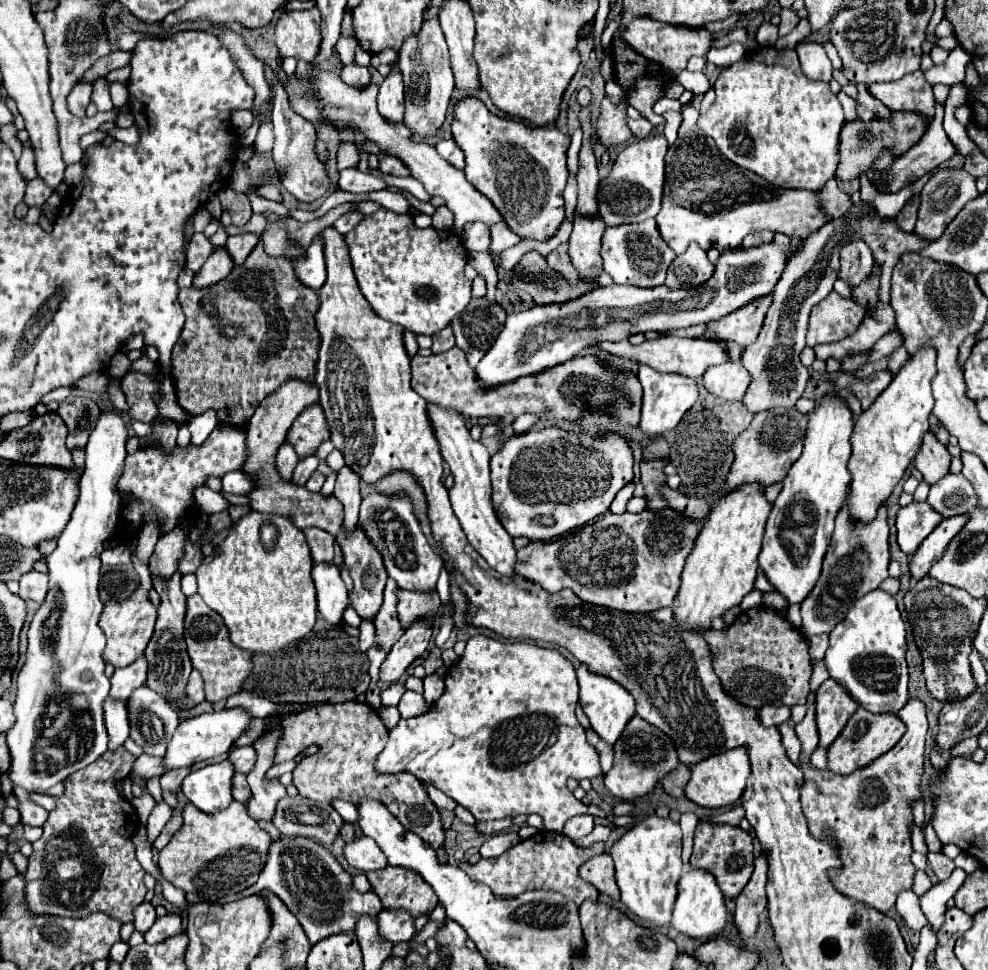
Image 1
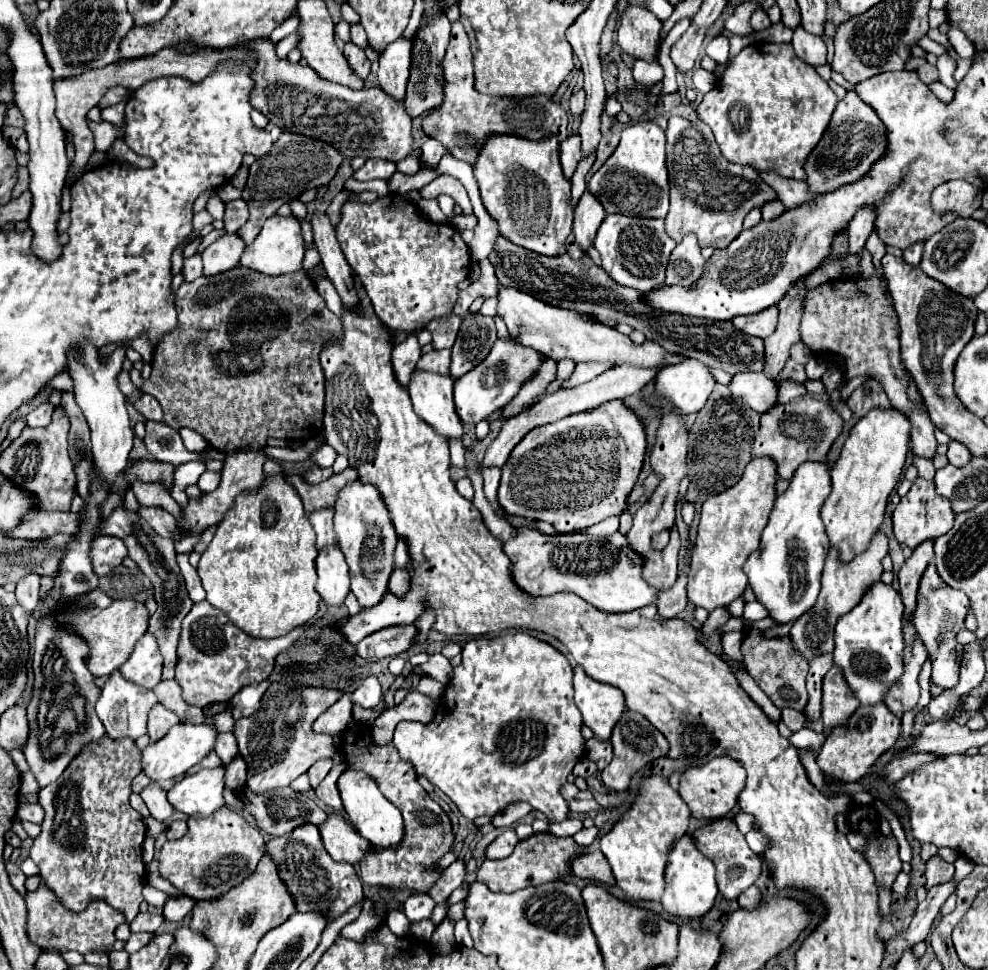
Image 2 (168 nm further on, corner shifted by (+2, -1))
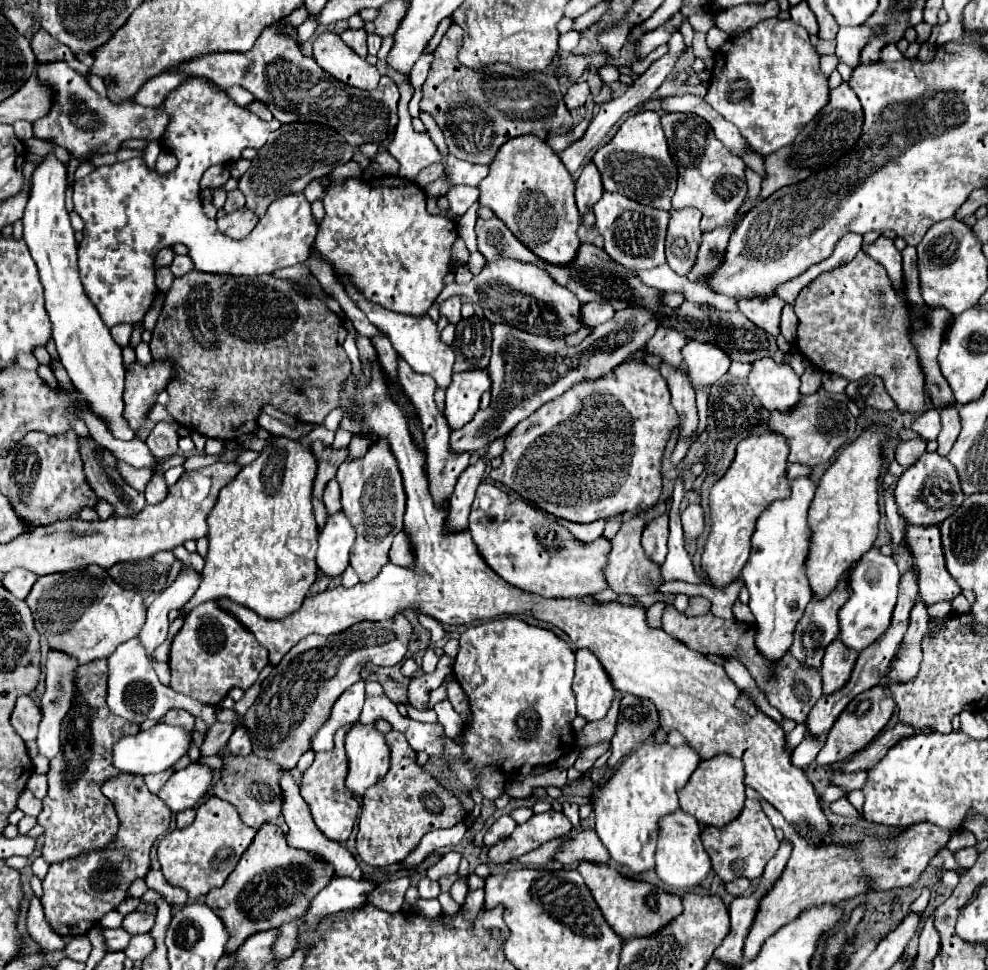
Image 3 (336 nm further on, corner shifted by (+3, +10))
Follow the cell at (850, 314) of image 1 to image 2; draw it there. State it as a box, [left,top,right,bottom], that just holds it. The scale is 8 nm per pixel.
[799,269,937,459]

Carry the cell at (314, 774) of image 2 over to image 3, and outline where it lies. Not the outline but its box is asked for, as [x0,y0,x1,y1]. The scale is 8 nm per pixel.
[300,724,360,842]

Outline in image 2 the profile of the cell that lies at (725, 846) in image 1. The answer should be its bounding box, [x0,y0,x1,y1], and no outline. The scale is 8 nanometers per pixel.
[693,817,763,899]

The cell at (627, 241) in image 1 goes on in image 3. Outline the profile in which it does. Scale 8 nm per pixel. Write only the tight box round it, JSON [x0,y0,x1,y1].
[594,192,670,270]

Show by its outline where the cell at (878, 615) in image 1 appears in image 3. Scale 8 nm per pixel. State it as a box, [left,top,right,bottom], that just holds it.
[838,548,900,652]

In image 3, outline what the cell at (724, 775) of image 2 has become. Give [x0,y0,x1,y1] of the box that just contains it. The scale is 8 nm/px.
[678,754,744,826]

